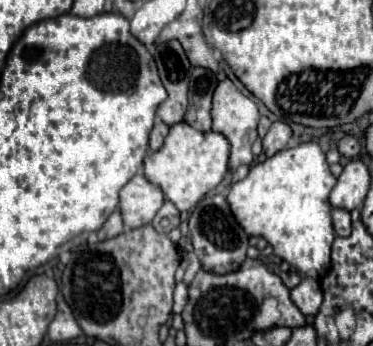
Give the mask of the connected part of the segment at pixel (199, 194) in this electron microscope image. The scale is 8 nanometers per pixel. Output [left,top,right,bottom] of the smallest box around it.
[143,122,229,210]

